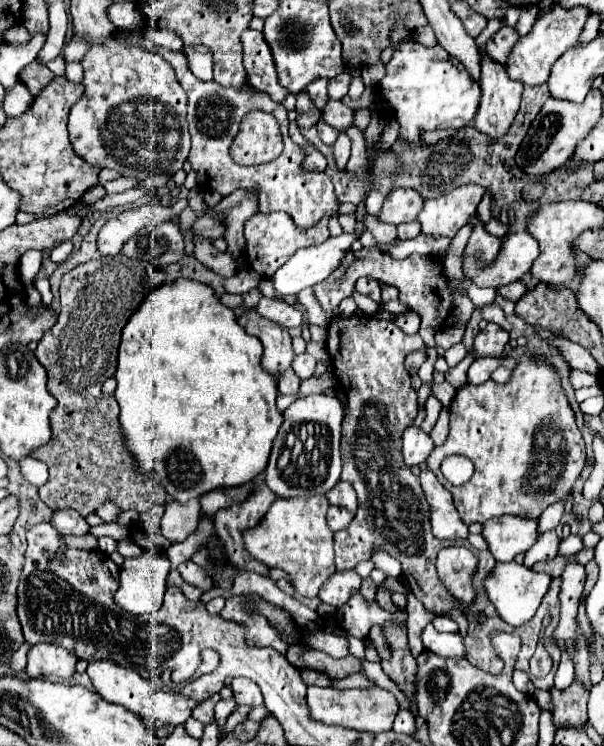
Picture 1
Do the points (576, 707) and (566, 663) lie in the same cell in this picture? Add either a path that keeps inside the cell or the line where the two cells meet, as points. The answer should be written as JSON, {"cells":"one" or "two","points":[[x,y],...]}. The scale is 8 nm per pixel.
{"cells":"two","points":[[554,687],[558,690],[565,690],[566,688],[572,685],[572,682],[576,680]]}

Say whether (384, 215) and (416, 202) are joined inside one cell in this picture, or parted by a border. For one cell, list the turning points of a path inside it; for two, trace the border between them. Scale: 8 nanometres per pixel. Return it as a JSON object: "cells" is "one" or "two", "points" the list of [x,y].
{"cells":"one","points":[[408,210]]}

